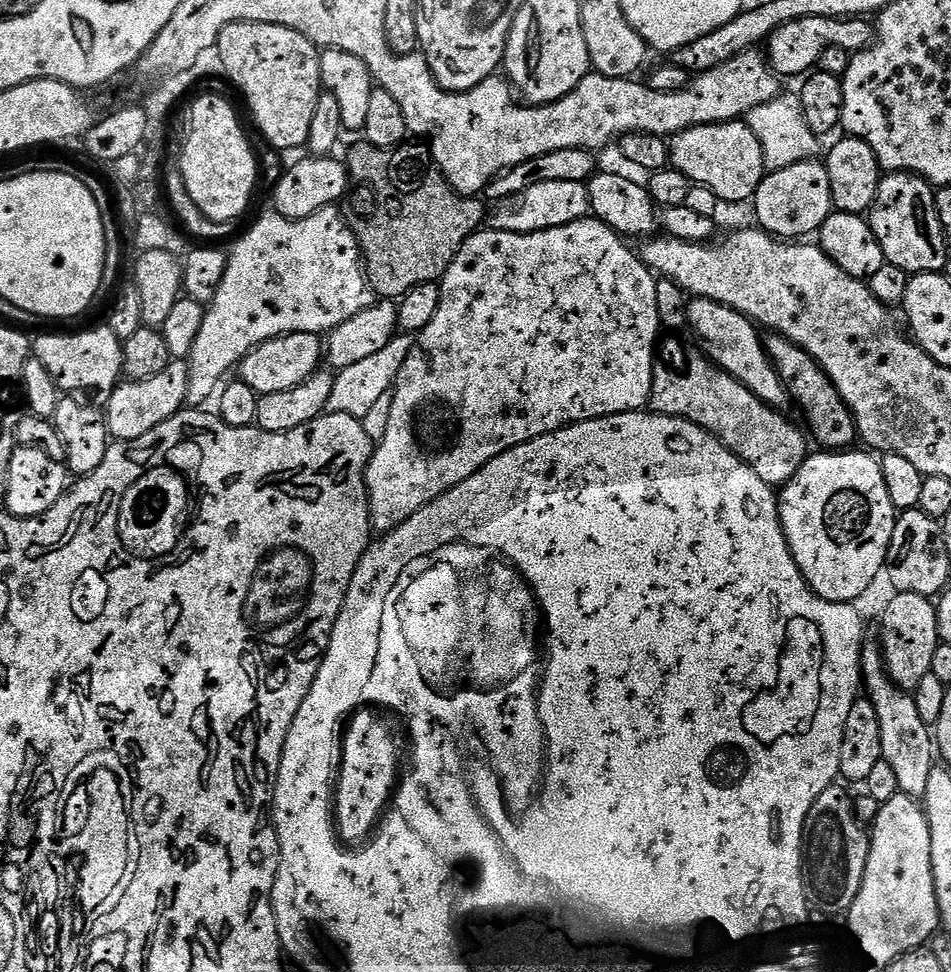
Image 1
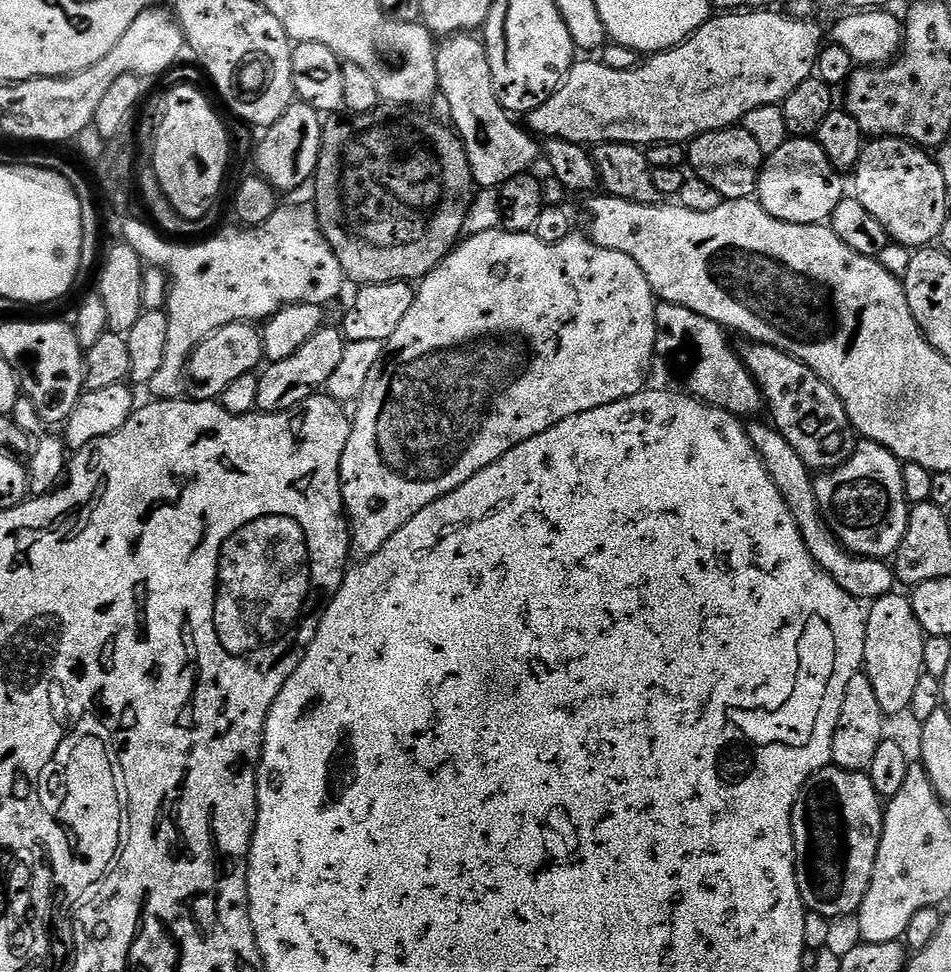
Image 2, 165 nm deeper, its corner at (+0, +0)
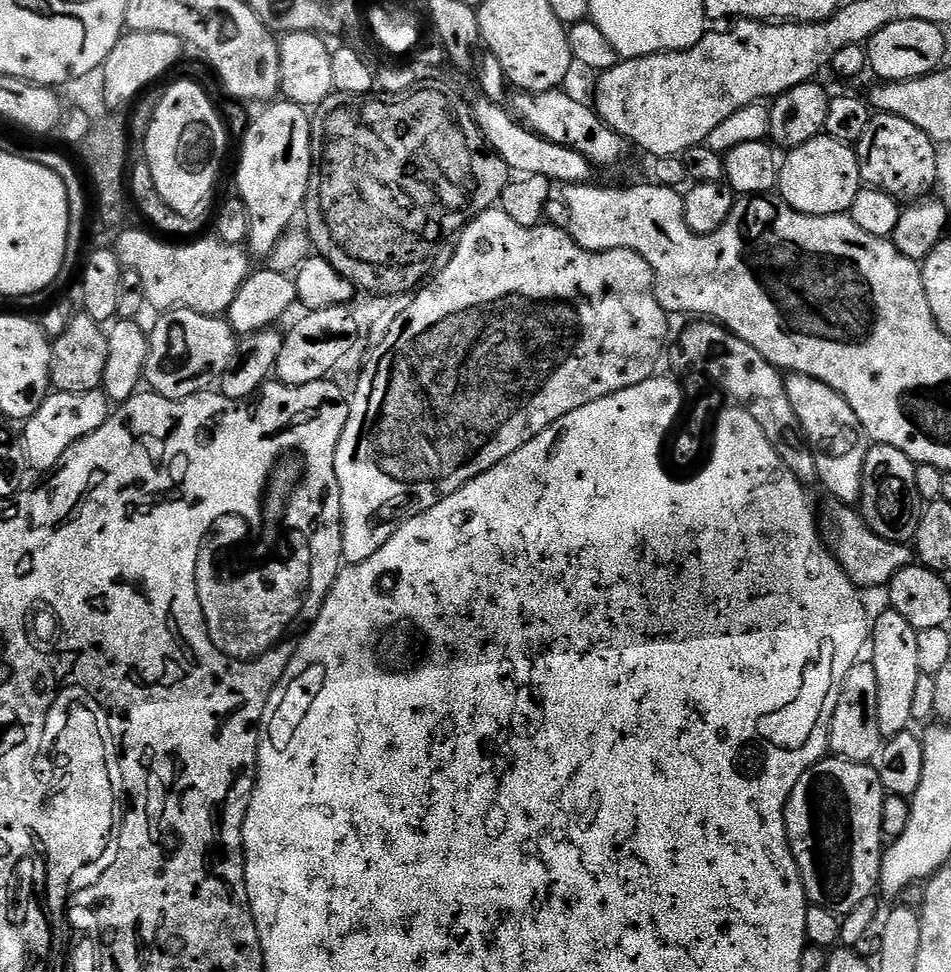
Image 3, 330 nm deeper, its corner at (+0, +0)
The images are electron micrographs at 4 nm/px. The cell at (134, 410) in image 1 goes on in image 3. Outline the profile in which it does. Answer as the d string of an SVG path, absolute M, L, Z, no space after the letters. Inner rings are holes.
M102 390L87 392L86 394L66 394L65 392L49 391L48 396L34 410L30 419L22 424L22 447L24 458L29 469L48 474L54 466L59 465L60 459L86 434L94 434L98 426L107 422L110 415L110 401Z

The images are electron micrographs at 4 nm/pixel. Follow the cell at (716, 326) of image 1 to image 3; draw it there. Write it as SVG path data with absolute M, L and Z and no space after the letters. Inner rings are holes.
M792 374L785 379L784 386L800 428L812 447L819 487L824 487L833 501L855 505L860 498L870 441L854 410L850 410L850 402L826 382L818 382L818 378Z

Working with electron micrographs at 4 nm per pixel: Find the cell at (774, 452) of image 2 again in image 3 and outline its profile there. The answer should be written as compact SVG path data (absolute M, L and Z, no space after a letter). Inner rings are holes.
M839 502L831 506L832 512L826 513L819 521L820 534L832 557L842 566L842 570L857 589L883 589L902 570L913 567L914 552L908 544L895 544L874 534L874 530L870 530L870 526L855 507Z

